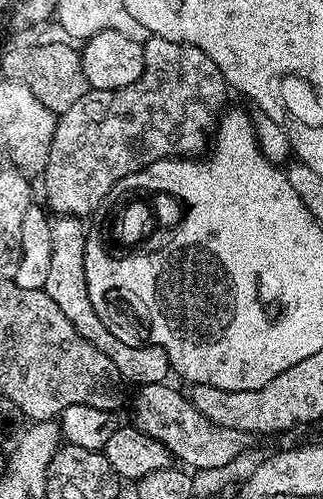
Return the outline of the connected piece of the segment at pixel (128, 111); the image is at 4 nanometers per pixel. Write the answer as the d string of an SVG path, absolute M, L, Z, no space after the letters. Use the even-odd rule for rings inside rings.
M147 35L142 49L144 74L140 74L132 86L99 92L88 90L80 102L68 106L68 110L57 117L58 125L52 138L46 170L40 176L40 180L46 183L45 203L51 213L86 218L89 212L103 207L102 199L106 195L109 197L126 176L152 166L152 162L201 157L211 147L212 137L227 107L228 93L227 82L216 62L212 62L212 58L208 58L208 54L195 44L168 42L168 38L159 36Z

